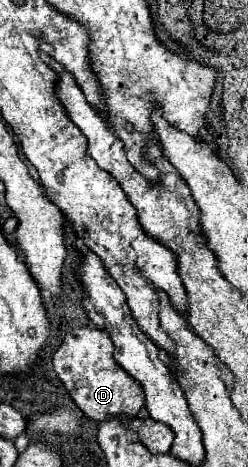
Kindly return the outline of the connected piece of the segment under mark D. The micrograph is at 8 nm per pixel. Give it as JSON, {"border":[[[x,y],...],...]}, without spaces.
{"border":[[[80,327],[66,333],[62,345],[54,353],[52,365],[62,385],[70,393],[72,401],[84,411],[86,417],[102,423],[110,417],[120,417],[126,413],[128,417],[136,417],[144,407],[144,389],[136,383],[112,357],[114,345],[106,331]]]}

